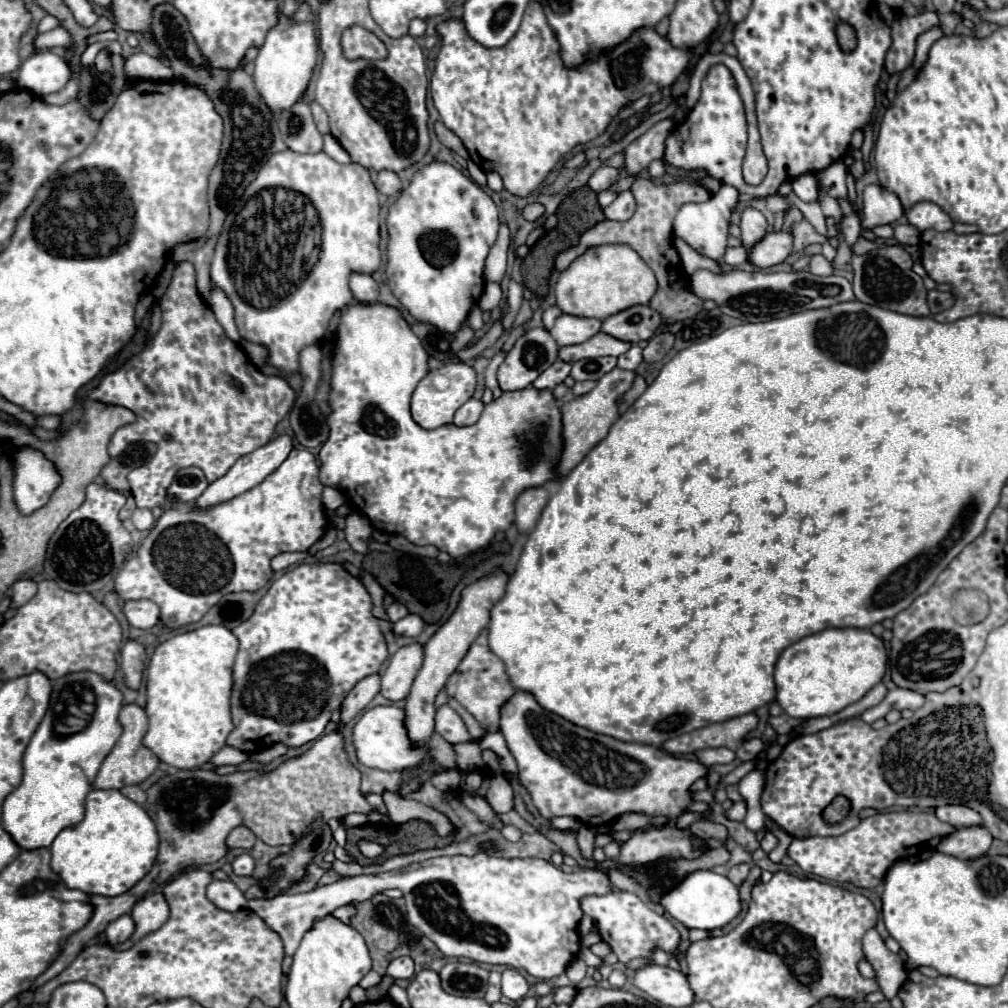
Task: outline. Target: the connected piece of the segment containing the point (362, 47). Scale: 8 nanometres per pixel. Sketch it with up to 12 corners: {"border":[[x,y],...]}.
{"border":[[366,28],[342,36],[344,56],[386,58],[386,46]]}

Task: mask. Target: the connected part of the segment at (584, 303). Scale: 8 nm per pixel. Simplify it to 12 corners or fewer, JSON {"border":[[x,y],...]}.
{"border":[[626,244],[588,248],[556,282],[564,314],[604,320],[658,284]]}

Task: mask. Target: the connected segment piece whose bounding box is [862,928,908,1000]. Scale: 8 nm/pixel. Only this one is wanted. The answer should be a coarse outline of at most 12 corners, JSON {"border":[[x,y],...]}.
{"border":[[870,928],[862,938],[864,958],[890,1000],[906,980],[904,960]]}

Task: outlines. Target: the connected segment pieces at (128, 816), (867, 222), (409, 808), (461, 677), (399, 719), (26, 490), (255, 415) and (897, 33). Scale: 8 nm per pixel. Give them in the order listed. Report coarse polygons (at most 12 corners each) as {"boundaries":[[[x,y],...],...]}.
{"boundaries":[[[92,790],[50,846],[68,888],[118,896],[158,854],[150,816]],[[870,184],[864,190],[862,226],[894,224],[900,198]],[[384,792],[392,824],[430,822],[440,836],[454,830],[452,822],[422,802],[398,792]],[[486,630],[446,682],[484,728],[516,692]],[[404,708],[364,712],[352,730],[364,766],[404,772],[428,746],[406,736]],[[14,452],[14,498],[22,514],[42,508],[58,470],[42,452]],[[178,264],[154,340],[90,398],[138,416],[110,456],[164,506],[180,468],[208,482],[272,440],[294,390],[224,336]],[[938,14],[896,16],[886,58],[890,74],[912,64],[916,38],[938,24]]]}

